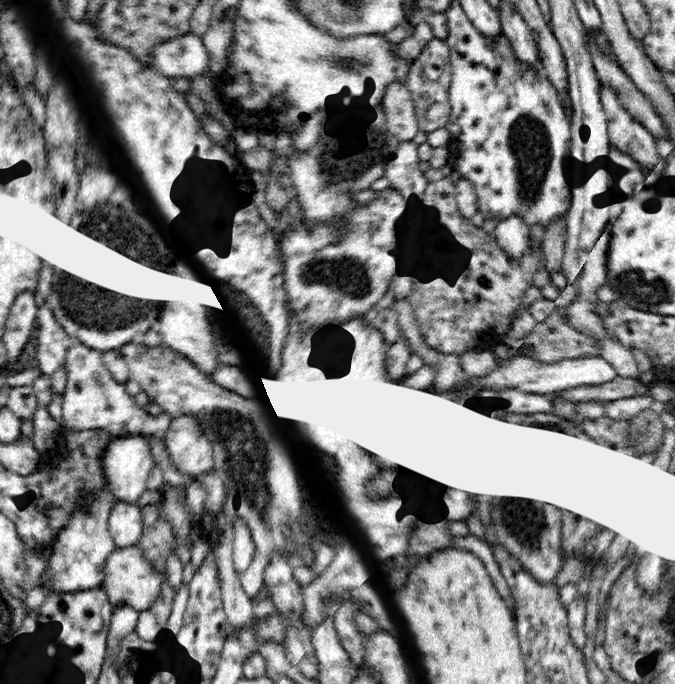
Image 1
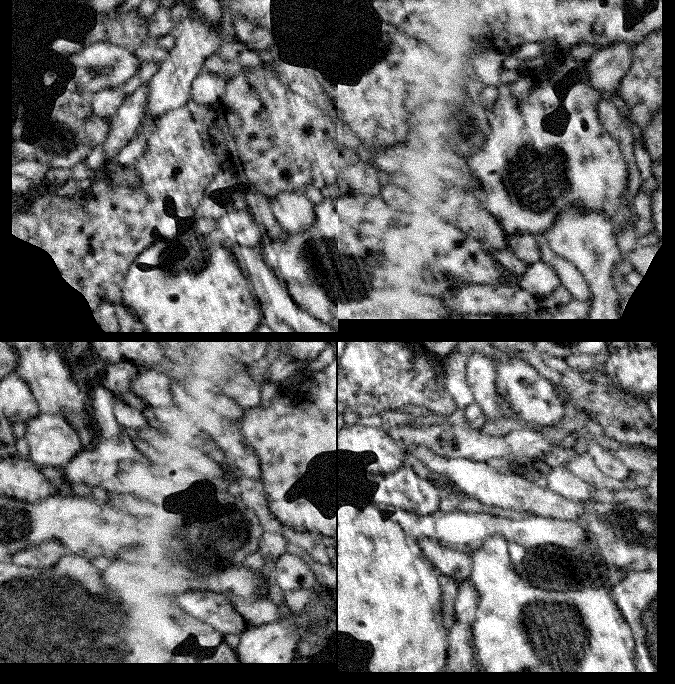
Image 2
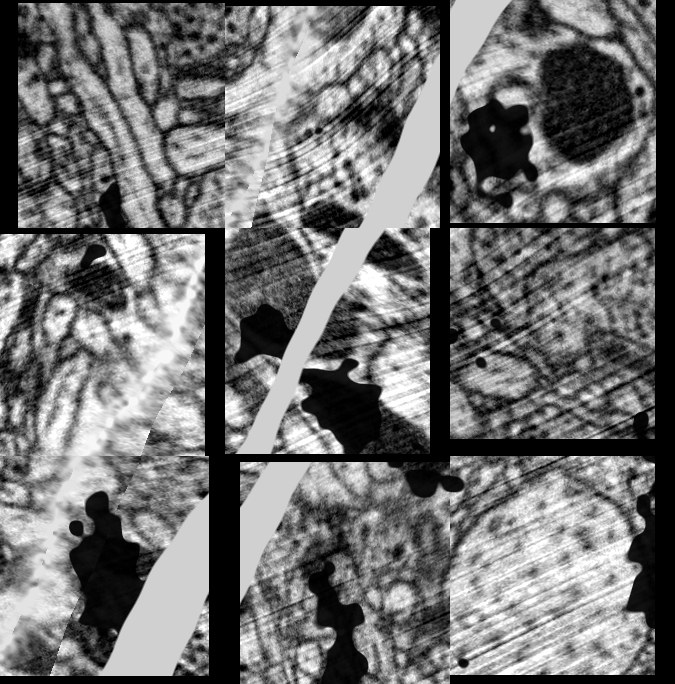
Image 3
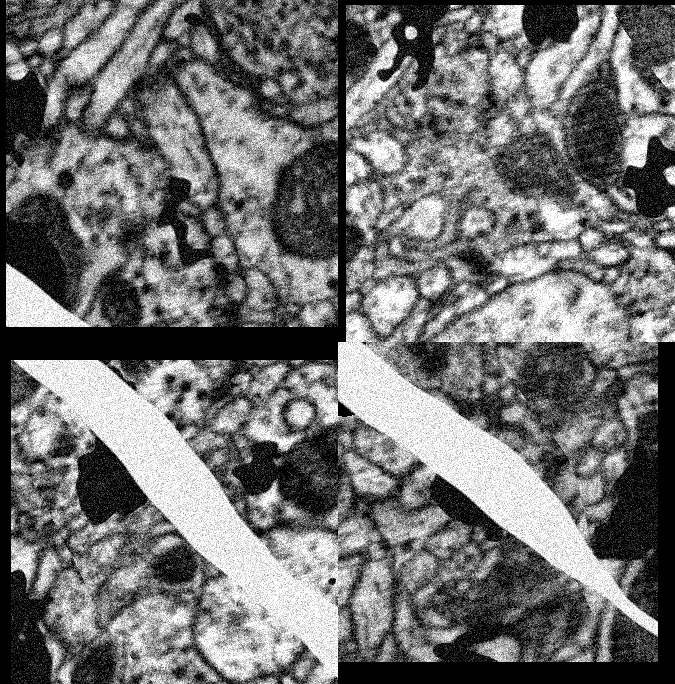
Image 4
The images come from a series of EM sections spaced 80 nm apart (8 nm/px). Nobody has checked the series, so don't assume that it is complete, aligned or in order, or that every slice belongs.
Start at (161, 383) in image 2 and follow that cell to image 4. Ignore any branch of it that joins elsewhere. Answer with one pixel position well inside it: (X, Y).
(449, 539)

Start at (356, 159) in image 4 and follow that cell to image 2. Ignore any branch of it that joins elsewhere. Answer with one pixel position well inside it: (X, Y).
(480, 377)

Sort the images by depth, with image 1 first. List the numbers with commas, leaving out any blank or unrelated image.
1, 2, 3, 4

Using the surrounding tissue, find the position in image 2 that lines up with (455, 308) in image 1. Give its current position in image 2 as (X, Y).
(265, 119)

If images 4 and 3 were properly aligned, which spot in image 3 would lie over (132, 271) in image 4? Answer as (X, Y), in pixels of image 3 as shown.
(305, 197)

